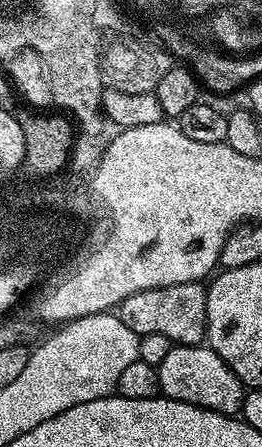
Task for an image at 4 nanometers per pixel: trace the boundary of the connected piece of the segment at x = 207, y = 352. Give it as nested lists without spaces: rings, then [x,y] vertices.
[[[173,344],[170,355],[158,366],[161,394],[175,401],[197,405],[210,411],[236,415],[243,410],[246,386],[234,371],[207,344]]]

